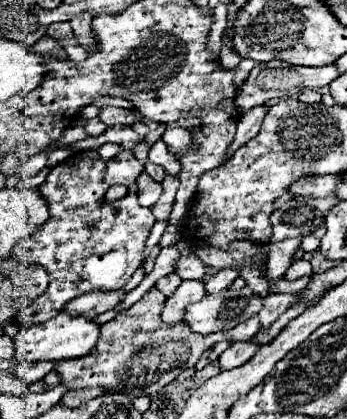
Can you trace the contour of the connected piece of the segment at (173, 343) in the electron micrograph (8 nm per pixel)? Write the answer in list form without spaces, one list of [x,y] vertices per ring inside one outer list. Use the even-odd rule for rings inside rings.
[[[152,287],[134,307],[120,313],[118,321],[112,319],[100,329],[98,343],[94,345],[92,353],[88,353],[88,357],[54,363],[54,371],[60,375],[60,383],[70,391],[104,387],[106,393],[128,393],[128,397],[132,399],[142,395],[152,397],[160,387],[172,383],[182,369],[194,367],[200,355],[206,349],[210,349],[214,343],[248,341],[260,331],[260,319],[256,315],[236,325],[234,329],[226,329],[224,333],[212,333],[212,335],[200,337],[192,333],[184,323],[176,323],[176,325],[162,323],[160,313],[162,313],[164,301],[166,297],[156,287]],[[160,331],[166,331],[166,335],[160,335]]]

